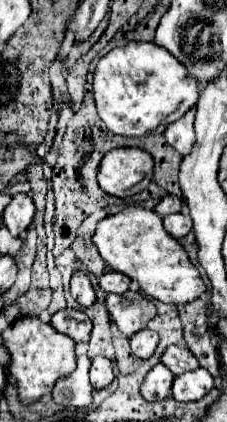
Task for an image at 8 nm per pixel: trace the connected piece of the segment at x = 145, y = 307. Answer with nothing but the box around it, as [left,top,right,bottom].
[105,290,157,338]

